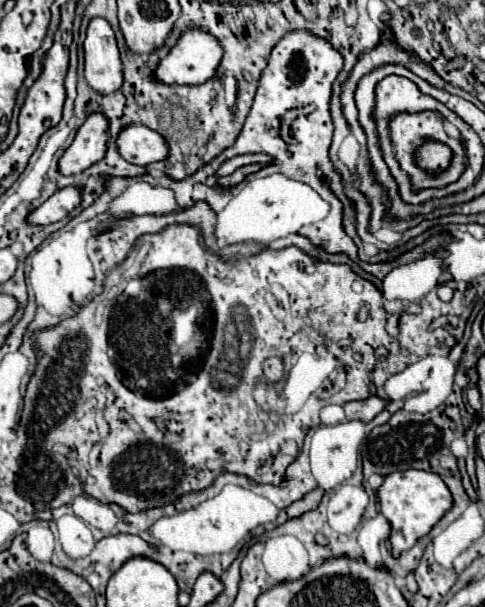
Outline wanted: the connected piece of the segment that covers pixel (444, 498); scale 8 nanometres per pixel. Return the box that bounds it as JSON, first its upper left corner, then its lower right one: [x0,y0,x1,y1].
[377,470,453,558]

